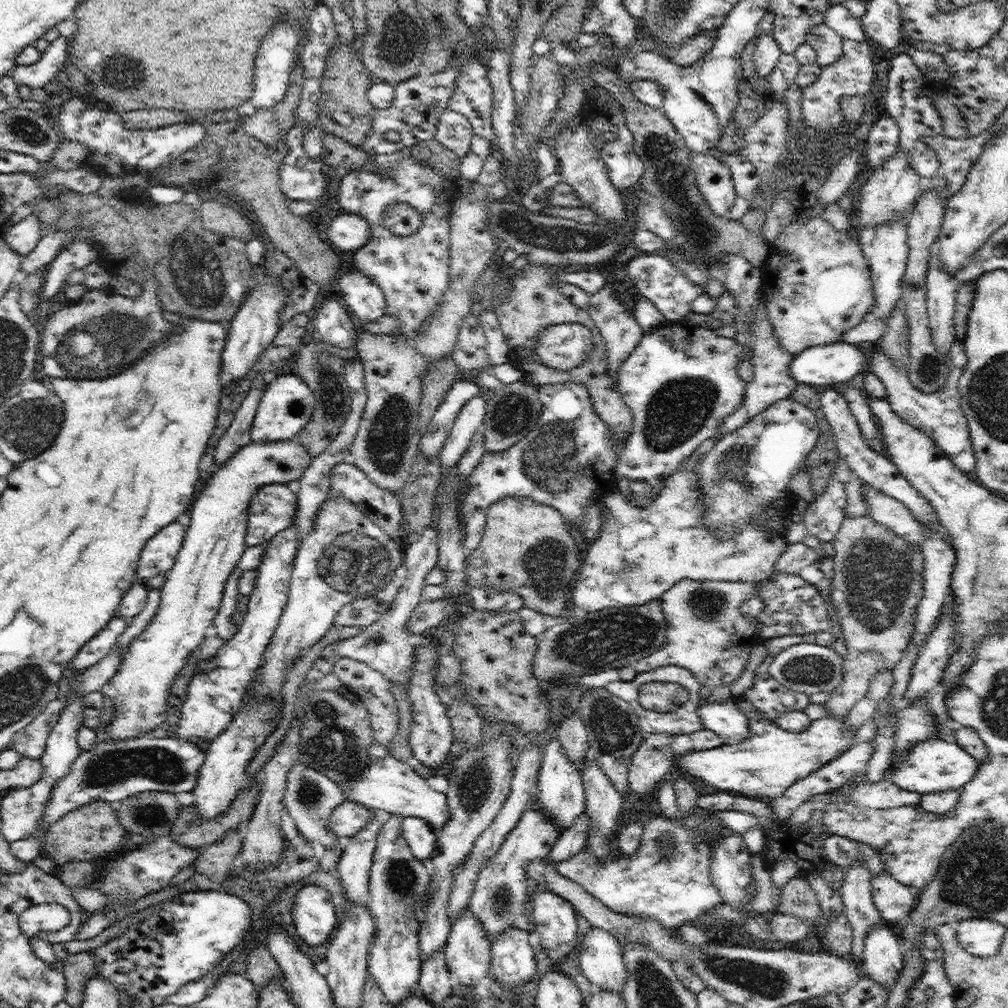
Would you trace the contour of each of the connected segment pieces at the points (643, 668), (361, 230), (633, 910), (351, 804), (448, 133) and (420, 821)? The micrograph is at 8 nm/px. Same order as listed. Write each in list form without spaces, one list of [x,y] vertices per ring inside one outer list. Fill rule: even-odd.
[[[685,578],[677,582],[658,599],[667,624],[665,644],[651,656],[638,660],[635,665],[637,672],[643,673],[661,666],[676,665],[690,670],[702,687],[730,687],[742,676],[752,647],[765,642],[764,638],[759,635],[759,620],[756,617],[745,615],[741,611],[741,606],[745,601],[754,598],[757,594],[759,594],[757,583],[746,581],[703,581]]]
[[[342,213],[332,220],[328,228],[329,244],[340,251],[356,251],[362,249],[370,240],[372,230],[366,219],[357,214]]]
[[[660,814],[652,817],[649,825],[643,829],[639,850],[635,854],[625,855],[615,846],[614,858],[610,856],[601,861],[592,856],[585,845],[576,856],[556,863],[555,867],[562,876],[577,882],[610,910],[653,918],[664,928],[679,928],[723,902],[718,888],[711,881],[710,838],[706,834],[700,834],[700,831],[703,829],[687,831],[677,820]],[[664,838],[672,842],[670,849],[664,849],[668,855],[672,855],[670,860],[660,854],[660,842]]]
[[[346,798],[332,811],[327,820],[327,829],[338,839],[356,836],[374,813],[359,802]]]
[[[449,108],[441,114],[434,138],[463,159],[470,151],[472,136],[474,131],[468,119]]]
[[[403,817],[402,835],[412,855],[418,860],[432,859],[436,850],[436,830],[423,818]]]

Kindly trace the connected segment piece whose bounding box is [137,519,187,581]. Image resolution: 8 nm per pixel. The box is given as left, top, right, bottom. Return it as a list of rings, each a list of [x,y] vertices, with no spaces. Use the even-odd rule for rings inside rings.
[[[185,519],[172,521],[172,524],[159,530],[147,541],[137,568],[137,576],[141,581],[158,574],[166,575],[172,569],[182,548],[186,529]]]

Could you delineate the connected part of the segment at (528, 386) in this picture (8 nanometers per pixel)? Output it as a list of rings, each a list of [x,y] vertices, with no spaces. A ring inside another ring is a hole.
[[[523,379],[492,389],[486,400],[486,412],[482,431],[486,451],[502,452],[520,442],[541,417],[543,406],[539,399],[539,386]]]

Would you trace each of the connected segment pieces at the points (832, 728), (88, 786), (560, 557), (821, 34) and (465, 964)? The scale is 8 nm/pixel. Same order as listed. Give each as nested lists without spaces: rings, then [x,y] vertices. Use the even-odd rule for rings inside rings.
[[[738,701],[738,709],[748,717],[748,738],[738,745],[723,744],[717,748],[698,751],[688,751],[675,758],[674,765],[681,775],[702,779],[704,784],[720,788],[724,792],[742,794],[756,798],[768,796],[778,798],[798,780],[820,770],[840,757],[844,752],[852,749],[850,741],[856,734],[850,734],[844,728],[844,719],[822,718],[811,722],[810,727],[803,732],[789,732],[776,726],[776,722],[754,710],[750,702]]]
[[[147,734],[141,738],[116,743],[101,737],[95,745],[94,750],[81,752],[75,758],[70,773],[54,785],[37,832],[28,839],[10,844],[10,853],[16,858],[28,863],[37,862],[49,826],[79,806],[104,801],[117,807],[121,800],[146,791],[176,794],[191,792],[198,784],[200,768],[206,760],[206,753],[198,748],[195,741],[178,739],[175,736],[154,737]]]
[[[504,498],[490,506],[483,537],[479,545],[465,557],[468,588],[494,587],[502,592],[514,591],[523,598],[526,607],[548,616],[562,616],[566,607],[571,607],[570,592],[583,556],[564,522],[558,510],[538,504],[530,498]]]
[[[824,22],[818,24],[818,26],[812,26],[806,38],[806,43],[816,51],[816,63],[820,66],[834,64],[842,56],[842,36],[838,35],[828,26],[825,26]]]
[[[466,909],[451,924],[451,933],[448,935],[443,951],[446,962],[452,976],[456,976],[456,984],[462,984],[466,987],[474,987],[484,976],[489,976],[491,967],[492,942],[487,937],[482,923],[471,912]]]

